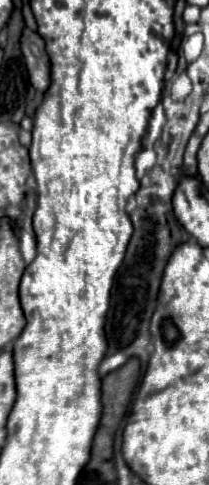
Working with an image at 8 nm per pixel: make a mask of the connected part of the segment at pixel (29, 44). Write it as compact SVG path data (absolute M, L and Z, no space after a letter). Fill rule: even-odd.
M25 27L21 33L21 53L33 87L37 91L45 91L49 87L49 57L45 51L45 39L37 31Z

